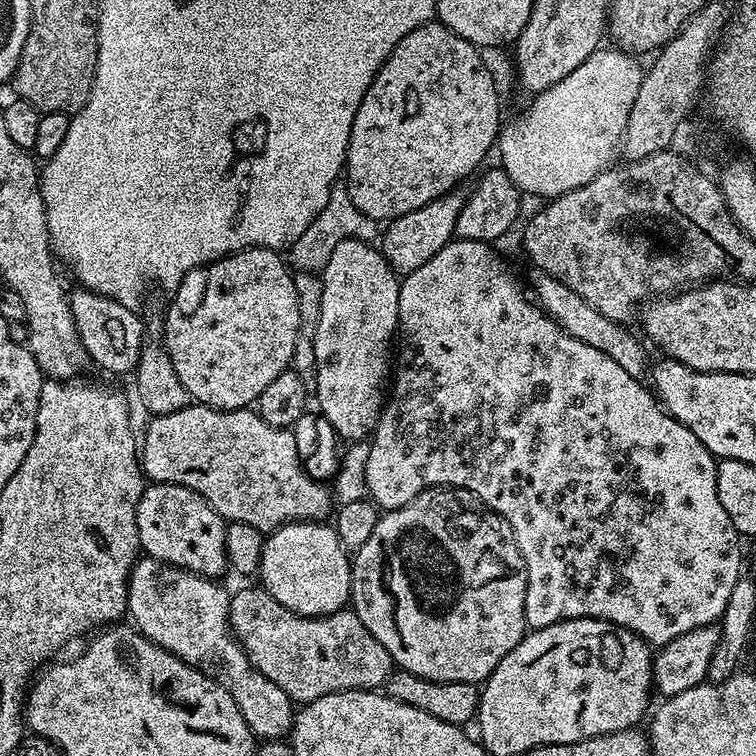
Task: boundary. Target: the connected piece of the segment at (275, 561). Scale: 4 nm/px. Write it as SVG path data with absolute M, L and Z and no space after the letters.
M293 522L281 524L274 532L267 533L262 550L262 562L258 573L258 580L262 587L271 594L282 606L286 606L292 612L297 612L299 616L329 616L331 612L339 612L349 603L352 594L352 562L349 549L338 538L335 527L328 522Z

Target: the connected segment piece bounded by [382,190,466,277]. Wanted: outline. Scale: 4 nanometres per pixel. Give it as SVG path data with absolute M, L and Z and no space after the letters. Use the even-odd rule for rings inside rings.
M453 190L446 196L440 196L434 202L426 202L418 210L410 210L410 214L402 214L396 220L387 221L388 233L384 236L382 251L388 259L388 265L401 277L409 276L418 266L423 266L442 250L442 246L449 244L456 236L458 214L462 214L466 196L460 190Z

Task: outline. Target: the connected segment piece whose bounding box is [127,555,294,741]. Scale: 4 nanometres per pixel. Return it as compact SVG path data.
M150 555L137 559L128 575L127 615L132 616L131 623L140 635L153 640L159 648L165 648L180 660L185 660L191 668L206 674L206 678L218 682L218 686L222 686L222 690L226 690L226 694L234 698L238 710L242 710L242 718L246 718L246 726L250 726L253 736L261 741L287 737L292 731L294 701L286 694L286 690L274 686L274 682L270 682L270 678L266 678L266 674L262 674L252 665L250 658L246 658L242 646L232 635L232 627L228 621L229 599L229 589L224 589L213 577L188 572L185 568L155 560Z

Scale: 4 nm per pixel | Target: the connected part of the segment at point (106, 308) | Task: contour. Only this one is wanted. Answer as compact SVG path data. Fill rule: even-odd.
M76 286L73 289L68 301L74 314L74 326L78 326L78 338L82 338L82 346L89 361L108 372L131 373L135 369L140 353L144 351L146 324L142 316L140 320L141 313L88 288Z

